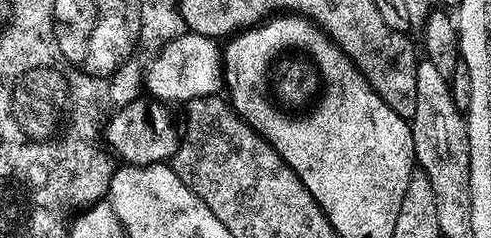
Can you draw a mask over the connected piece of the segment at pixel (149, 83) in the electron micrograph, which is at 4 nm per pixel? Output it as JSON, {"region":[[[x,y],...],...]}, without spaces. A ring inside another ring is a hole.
{"region":[[[182,32],[174,41],[162,45],[145,70],[144,88],[148,96],[162,103],[188,103],[197,97],[212,97],[223,85],[223,53],[218,42],[198,33]]]}

